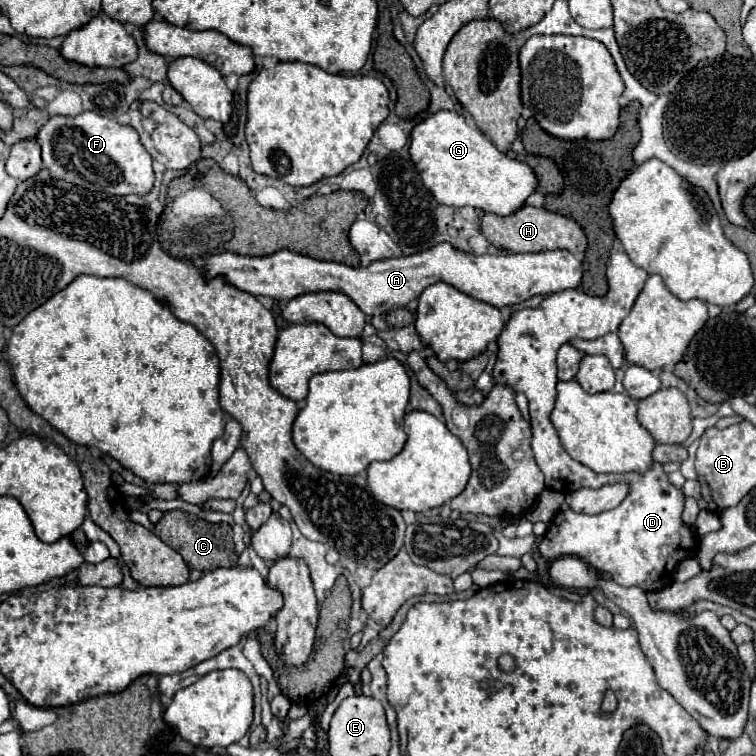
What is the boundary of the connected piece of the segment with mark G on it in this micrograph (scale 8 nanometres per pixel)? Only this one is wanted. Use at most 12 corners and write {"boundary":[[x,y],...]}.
{"boundary":[[454,110],[410,156],[440,204],[510,216],[538,174]]}

